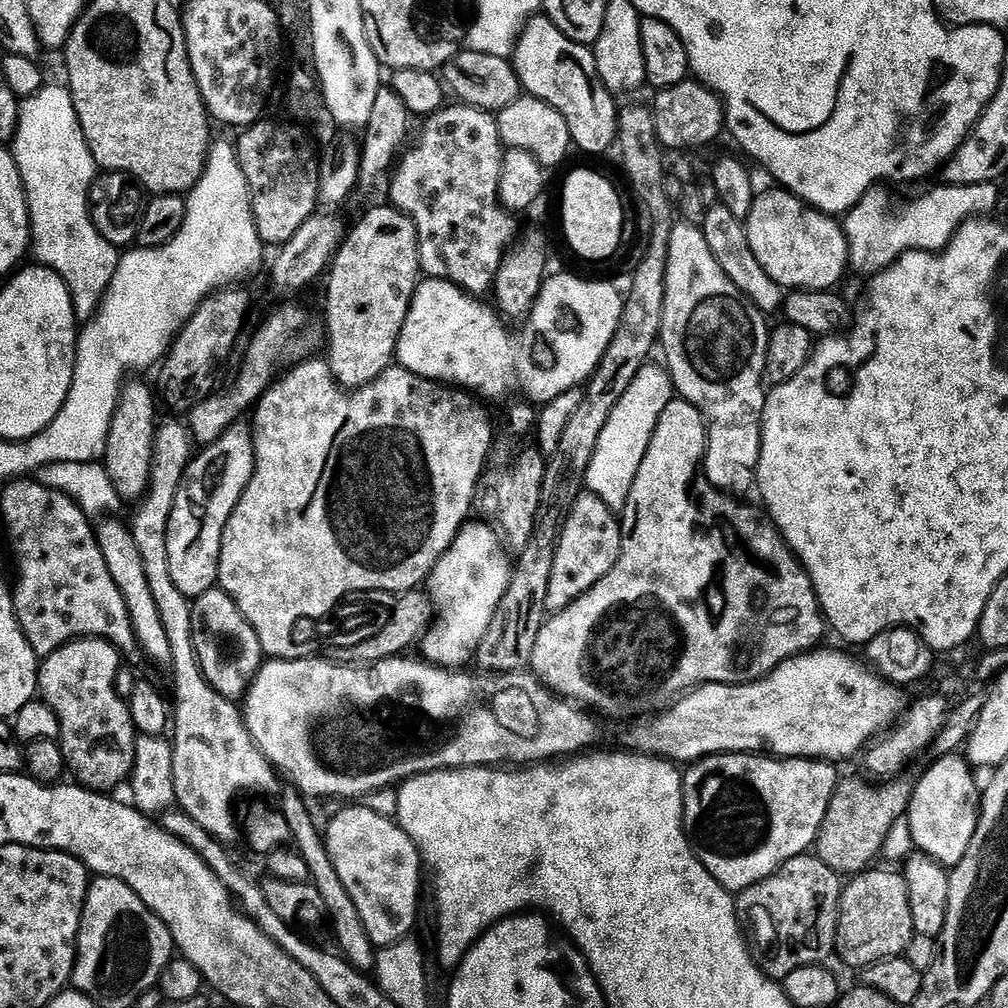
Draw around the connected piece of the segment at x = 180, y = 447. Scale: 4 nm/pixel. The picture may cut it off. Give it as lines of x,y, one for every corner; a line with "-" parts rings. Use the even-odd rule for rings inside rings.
161,423
156,429
156,439
152,441
152,473
148,483
148,491
140,497
132,512
130,527
134,546
138,546
138,554
142,556
142,566
146,568
146,582
150,582
150,595
158,605
158,618
162,618
162,627
170,637
170,652
172,654
172,686
176,690
174,700
174,727
170,732
170,743
174,754
174,794
179,811
185,812
202,830
220,841
225,846
231,846
236,840
236,812
232,807
243,792
272,792
276,788
278,773
270,761
260,753
248,728
243,723
241,711
233,701
218,694
202,674
196,651
192,645
192,605
193,601
184,596
170,578
169,562
166,558
166,538
170,514
174,510
174,498
184,481
184,472
188,462
194,455
194,441
189,429
183,423

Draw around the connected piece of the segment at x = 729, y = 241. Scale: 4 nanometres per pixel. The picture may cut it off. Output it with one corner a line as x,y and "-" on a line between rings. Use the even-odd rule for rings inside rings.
722,203
711,205
705,212
703,222
700,222
700,229
706,238
706,244
710,247
710,252
714,258
718,259
718,264
723,272
738,290
747,296
750,301
766,316
771,316
781,311
783,307
784,292
779,284
772,281
768,274
762,269
762,264
755,258
754,252
750,248
747,227
745,223
734,214
730,213

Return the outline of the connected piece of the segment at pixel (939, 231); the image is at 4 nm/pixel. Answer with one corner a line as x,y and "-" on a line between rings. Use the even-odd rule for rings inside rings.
995,183
975,184
974,186
939,186
921,194
917,200
912,200
900,213
892,209
892,200
886,193
876,190
870,199
859,200
843,217
842,227
848,239
848,263
851,271
865,272
865,277
871,278
883,268
890,267
896,259
907,252
942,252
945,246
954,238
954,234
967,220
983,217
996,204
1000,192

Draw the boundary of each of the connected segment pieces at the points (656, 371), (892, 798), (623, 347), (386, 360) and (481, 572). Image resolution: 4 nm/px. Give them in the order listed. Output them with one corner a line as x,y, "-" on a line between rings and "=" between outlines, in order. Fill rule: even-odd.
649,362
634,378
634,382
619,399
617,406
611,411
602,434
599,435
598,446
591,456
590,466
587,467
585,487
602,498
615,512
623,511
628,503
630,489
634,486
634,478
646,456
650,446
650,438
657,428
658,418
669,405
675,395
672,377
665,367
=
892,778
881,788
875,788
872,784
867,784
864,780
844,780
841,779
836,786
836,793
830,798
826,818
820,827
820,833
816,835
814,845
815,855
819,856
830,870
840,873
841,877
851,878
867,869
873,863
872,859
879,857
884,848
884,842
891,826
899,817
908,811
908,803
912,800
913,781
904,778
=
621,103
618,108
618,152
622,154
622,164
628,176
630,186
645,210
648,212
648,218
652,226
648,248
644,258
636,268
630,292
627,291
621,324
605,352
604,356
647,356
653,355
654,346
659,343
661,323
664,320
665,306
665,270
666,262
669,256
670,235
673,234
673,226
676,223
674,217
675,207
665,192
665,180
667,178
667,169
664,170
664,150
661,145
658,134
656,133
656,117
653,109
648,109
644,104
624,104
=
391,206
372,208
353,228
351,225
350,231
344,237
343,244
336,251
336,257
333,258
330,271
326,276
326,281
328,280
328,301
324,304
324,316
328,319
328,353
326,353
326,359
329,367
332,368
332,377
335,378
339,387
345,390
365,388
368,384
373,384
383,372
387,372
389,368
393,367
394,357
396,355
396,343
400,337
402,322
406,322
408,307
412,301
413,294
416,292
416,285
421,279
421,276
420,251
418,250
418,242
416,241
416,227
412,219
405,212
399,212
=
465,522
460,527
460,533
428,573
426,581
435,620
420,637
418,649
419,655
437,668
460,670
467,665
464,664
467,660
475,657
486,630
490,630
498,602
502,602
512,581
514,560
511,555
508,557
509,549
502,543
501,533
488,524
472,523

